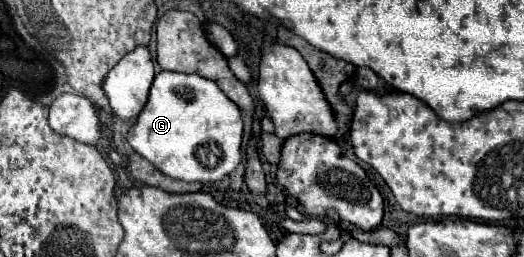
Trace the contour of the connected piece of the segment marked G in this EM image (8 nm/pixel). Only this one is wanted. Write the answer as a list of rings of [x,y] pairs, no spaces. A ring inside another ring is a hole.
[[[161,70],[151,84],[149,100],[141,110],[141,116],[137,116],[135,124],[127,134],[127,142],[159,172],[185,182],[211,184],[231,174],[241,162],[241,136],[243,136],[241,110],[219,90],[219,86],[213,80],[201,78],[197,74]]]

